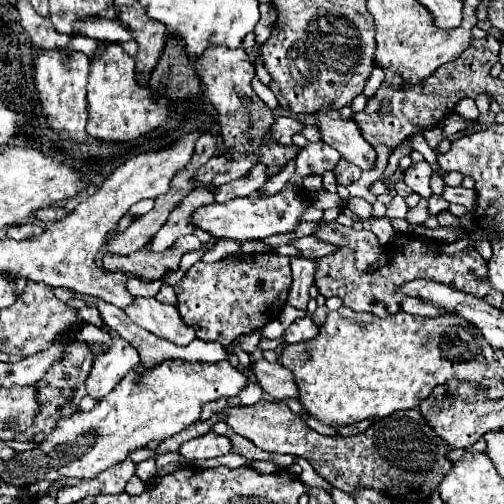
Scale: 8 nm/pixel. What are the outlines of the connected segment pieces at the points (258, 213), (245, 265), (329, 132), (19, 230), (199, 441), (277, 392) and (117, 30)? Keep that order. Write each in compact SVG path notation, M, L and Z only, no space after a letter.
M284 188L274 196L262 196L258 192L246 196L246 198L234 198L230 202L218 204L212 202L208 206L200 206L200 210L194 210L190 224L194 228L202 228L214 238L232 238L232 240L262 240L274 234L292 232L300 224L300 216L306 210L306 204L302 200L302 194L294 188Z
M278 254L250 256L244 260L228 256L214 264L196 262L174 286L178 296L176 308L180 318L184 318L184 324L196 330L196 338L228 346L236 338L260 330L274 320L286 304L290 284L290 258Z
M338 110L316 114L320 122L322 142L336 148L342 158L356 164L360 170L370 170L376 162L376 150L362 138L354 120L342 120Z
M18 224L18 226L10 226L10 230L6 232L6 236L14 238L14 240L22 240L22 238L38 236L40 232L42 232L42 228L38 224Z
M208 432L204 436L192 438L188 442L184 442L178 450L178 454L182 454L188 460L206 460L206 458L216 458L216 456L224 456L230 452L230 442L228 438L216 434L216 432Z
M256 360L252 364L252 372L262 386L266 394L272 398L284 400L284 398L298 398L298 386L294 382L294 374L288 372L282 364L278 362L268 362L268 360Z
M92 18L86 22L76 22L74 24L80 30L80 36L86 38L96 38L104 42L126 42L132 40L132 32L122 26L122 22L108 20L108 18Z

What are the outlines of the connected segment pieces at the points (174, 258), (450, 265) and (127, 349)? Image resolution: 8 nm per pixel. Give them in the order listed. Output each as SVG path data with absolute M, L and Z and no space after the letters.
M190 234L184 236L180 242L176 242L172 248L166 252L150 252L146 248L138 250L136 254L130 256L112 256L104 258L104 268L110 272L116 270L126 270L126 272L136 272L148 280L162 280L170 270L176 270L180 264L182 254L200 250L200 240Z
M332 222L321 223L315 236L338 246L336 254L318 260L318 268L316 268L318 292L326 298L340 296L344 300L344 306L348 306L350 310L372 312L380 318L396 314L398 310L404 310L404 312L416 314L416 316L444 314L436 306L424 304L418 298L408 298L408 296L398 294L398 286L402 286L404 282L416 280L416 278L428 278L428 280L452 286L454 290L472 294L472 296L488 302L494 308L500 308L500 304L502 304L502 294L498 290L494 290L488 282L488 262L476 250L462 250L460 254L446 256L438 250L440 244L422 242L420 238L406 236L406 248L400 248L398 252L390 254L390 262L384 268L380 268L374 274L368 274L366 272L368 266L372 266L378 260L378 256L382 254L382 250L378 250L378 240L372 232L368 232L368 230L356 232L354 229Z
M124 338L112 340L110 348L94 360L92 372L86 380L88 394L102 400L134 366L138 366L138 362L140 358L132 344L128 344Z

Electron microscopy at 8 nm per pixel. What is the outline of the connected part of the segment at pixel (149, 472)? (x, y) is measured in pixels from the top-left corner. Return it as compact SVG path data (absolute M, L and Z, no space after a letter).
M144 460L140 464L136 464L136 476L148 484L154 478L154 460Z

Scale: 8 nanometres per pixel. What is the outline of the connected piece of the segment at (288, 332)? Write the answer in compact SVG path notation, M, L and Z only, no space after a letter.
M304 316L300 320L294 320L282 334L286 344L296 344L296 342L306 342L312 340L318 334L318 326L312 322L310 316Z

